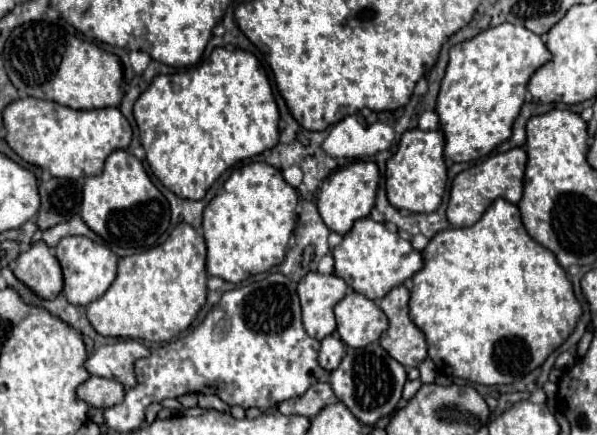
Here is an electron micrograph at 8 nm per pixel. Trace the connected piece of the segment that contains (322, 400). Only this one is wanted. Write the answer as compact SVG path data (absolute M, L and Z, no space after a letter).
M315 383L309 387L309 391L305 395L283 401L279 405L279 411L283 415L303 415L303 417L311 419L333 399L335 399L335 395L333 395L333 389L329 383Z

